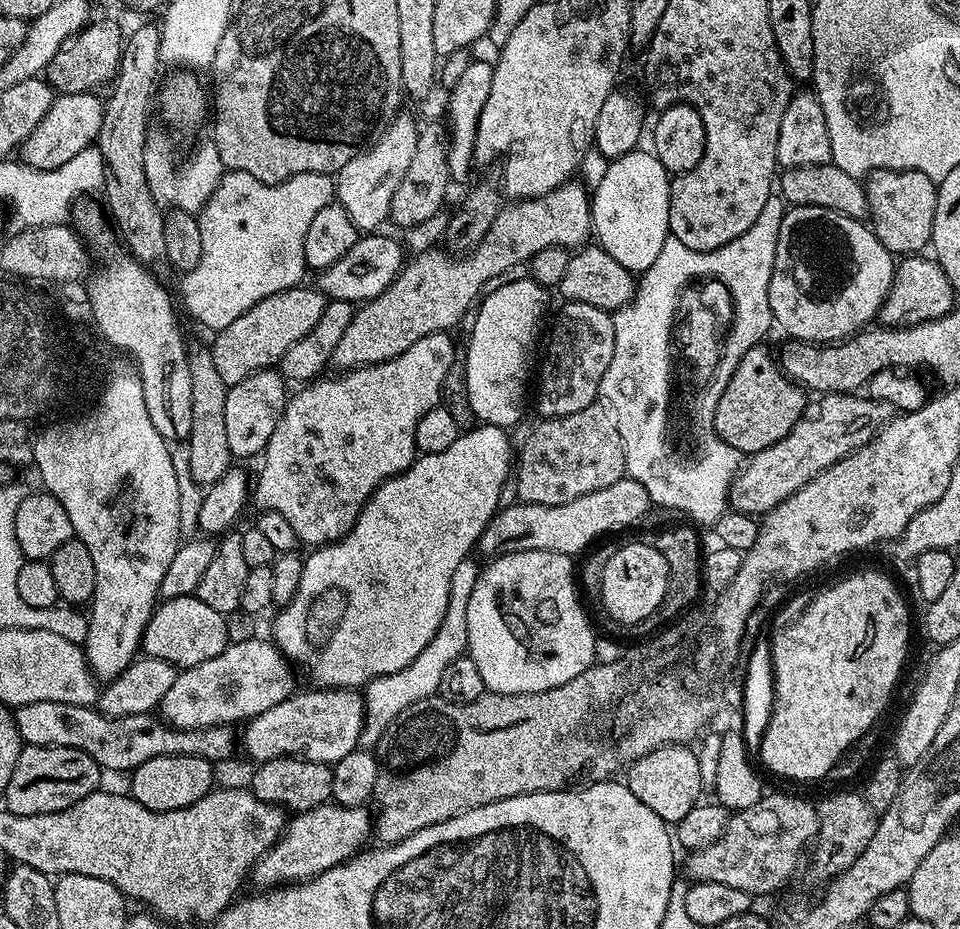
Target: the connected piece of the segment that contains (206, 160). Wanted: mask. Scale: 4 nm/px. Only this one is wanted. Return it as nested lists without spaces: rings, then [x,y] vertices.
[[[149,135],[148,145],[144,148],[144,165],[148,185],[161,209],[180,208],[184,212],[193,214],[198,213],[211,198],[219,184],[220,177],[226,171],[222,158],[218,158],[216,143],[211,138],[205,139],[205,144],[198,145],[193,150],[192,157],[185,162],[184,168],[179,168],[176,165],[176,156],[172,153],[171,142],[164,136]]]

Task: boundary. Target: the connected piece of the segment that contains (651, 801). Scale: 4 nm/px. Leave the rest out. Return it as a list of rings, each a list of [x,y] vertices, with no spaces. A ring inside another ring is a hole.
[[[664,744],[627,765],[627,772],[626,783],[634,798],[638,798],[638,802],[642,802],[649,810],[654,810],[654,814],[658,814],[658,818],[662,818],[669,826],[675,826],[682,818],[686,818],[686,810],[690,810],[701,799],[699,758],[691,747]]]

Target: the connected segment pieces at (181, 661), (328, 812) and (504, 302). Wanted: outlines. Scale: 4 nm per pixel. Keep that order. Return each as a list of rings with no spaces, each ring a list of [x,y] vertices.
[[[195,594],[182,598],[170,598],[157,603],[144,634],[140,637],[143,655],[162,658],[178,670],[193,668],[202,662],[210,662],[230,643],[225,613],[206,606]]]
[[[329,802],[311,808],[305,812],[295,813],[287,821],[283,834],[277,840],[273,848],[266,854],[262,854],[262,858],[255,864],[250,873],[251,883],[256,883],[260,890],[271,890],[277,886],[292,886],[297,882],[312,880],[318,874],[322,874],[326,870],[330,870],[334,866],[343,864],[346,860],[351,860],[353,856],[361,851],[362,845],[374,830],[374,816],[367,807],[351,808],[350,806],[342,806],[335,802]]]
[[[512,279],[497,283],[479,301],[475,309],[476,321],[473,322],[472,333],[468,336],[468,353],[465,356],[463,353],[462,356],[466,393],[477,421],[505,430],[512,430],[524,416],[524,399],[527,396],[529,399],[530,381],[534,376],[532,355],[535,352],[537,355],[538,345],[542,340],[540,323],[544,320],[549,296],[536,280]]]

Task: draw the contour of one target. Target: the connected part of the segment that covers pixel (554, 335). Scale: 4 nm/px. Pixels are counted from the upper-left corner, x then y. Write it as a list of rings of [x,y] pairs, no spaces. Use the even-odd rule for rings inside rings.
[[[564,302],[561,305],[552,329],[549,332],[547,329],[546,343],[542,348],[544,361],[541,364],[539,361],[538,375],[534,380],[536,408],[544,418],[575,414],[597,403],[602,374],[606,374],[610,358],[614,358],[614,322],[611,315],[598,306],[586,306],[586,302]]]

